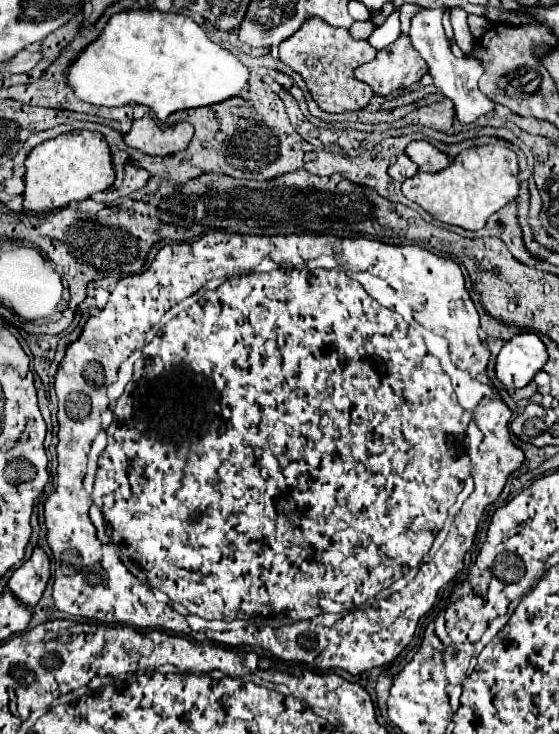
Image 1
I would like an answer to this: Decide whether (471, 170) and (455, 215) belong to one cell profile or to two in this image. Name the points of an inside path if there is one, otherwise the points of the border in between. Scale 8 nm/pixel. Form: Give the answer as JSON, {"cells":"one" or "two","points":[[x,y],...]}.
{"cells":"one","points":[[457,192]]}

